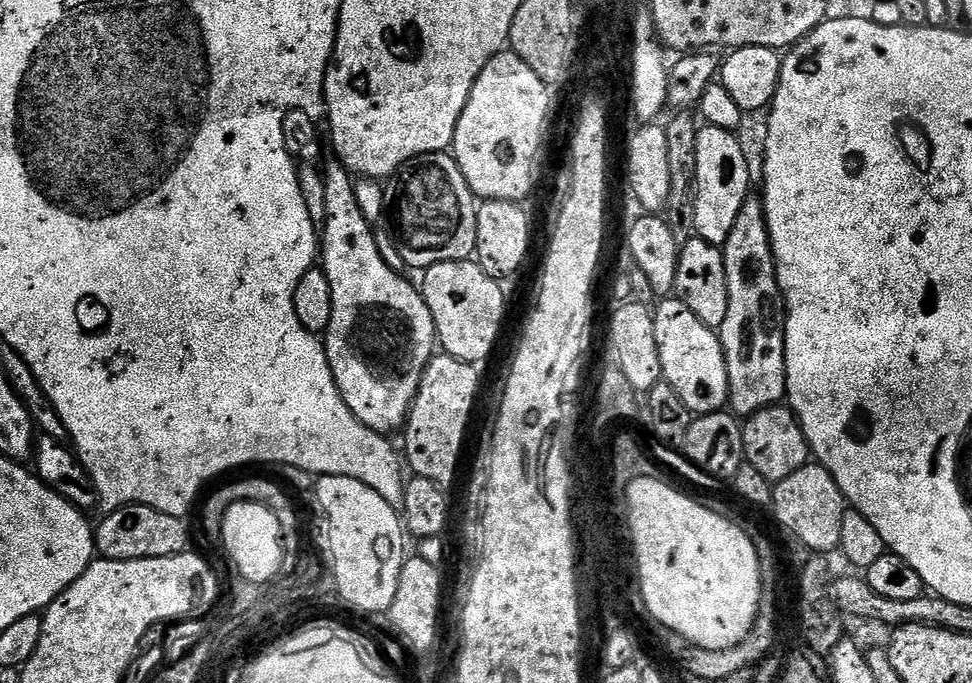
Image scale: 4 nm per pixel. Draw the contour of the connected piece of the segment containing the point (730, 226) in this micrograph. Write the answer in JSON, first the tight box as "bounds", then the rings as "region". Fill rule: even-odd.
{"bounds":[694,126,752,246],"region":[[[704,126],[696,133],[698,138],[698,170],[696,171],[696,201],[694,202],[695,235],[699,239],[722,246],[734,230],[734,218],[742,210],[742,202],[750,195],[752,172],[748,169],[748,156],[740,145],[735,131],[727,128]]]}

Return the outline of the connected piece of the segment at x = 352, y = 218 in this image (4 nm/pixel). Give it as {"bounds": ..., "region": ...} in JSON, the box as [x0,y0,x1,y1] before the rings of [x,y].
{"bounds":[322,158,438,434],"region":[[[329,158],[322,164],[325,182],[326,218],[322,227],[322,267],[330,282],[330,326],[322,334],[326,358],[334,382],[346,406],[370,430],[381,434],[399,433],[403,429],[422,374],[438,348],[434,318],[426,306],[423,291],[407,280],[407,275],[386,266],[378,254],[373,225],[363,217],[355,201],[353,173],[339,160]]]}

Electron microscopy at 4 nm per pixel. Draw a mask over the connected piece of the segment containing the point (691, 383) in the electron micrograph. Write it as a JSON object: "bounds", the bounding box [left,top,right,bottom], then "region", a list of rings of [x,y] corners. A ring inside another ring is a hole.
{"bounds":[654,298,728,416],"region":[[[664,298],[654,308],[654,334],[658,338],[658,354],[662,358],[663,379],[682,398],[684,405],[696,416],[719,412],[728,403],[728,371],[717,329],[706,326],[686,306],[675,298]]]}

